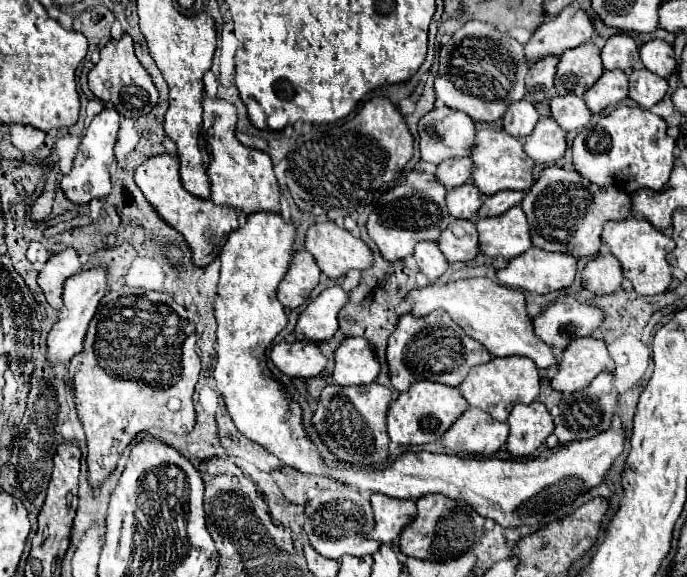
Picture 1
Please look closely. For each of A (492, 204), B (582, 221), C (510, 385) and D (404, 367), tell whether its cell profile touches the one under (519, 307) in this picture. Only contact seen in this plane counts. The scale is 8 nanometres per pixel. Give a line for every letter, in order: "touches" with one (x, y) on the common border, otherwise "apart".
A: apart
B: apart
C: touches (521, 355)
D: touches (458, 324)

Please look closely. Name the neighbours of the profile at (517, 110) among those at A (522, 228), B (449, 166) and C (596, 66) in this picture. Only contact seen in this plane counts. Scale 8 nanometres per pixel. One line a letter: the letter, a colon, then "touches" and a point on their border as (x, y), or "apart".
A: apart
B: apart
C: apart

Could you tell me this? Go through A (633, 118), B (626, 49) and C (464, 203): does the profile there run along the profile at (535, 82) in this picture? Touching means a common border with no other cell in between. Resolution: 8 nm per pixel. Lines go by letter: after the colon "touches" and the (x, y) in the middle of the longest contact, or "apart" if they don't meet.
A: apart
B: apart
C: apart

